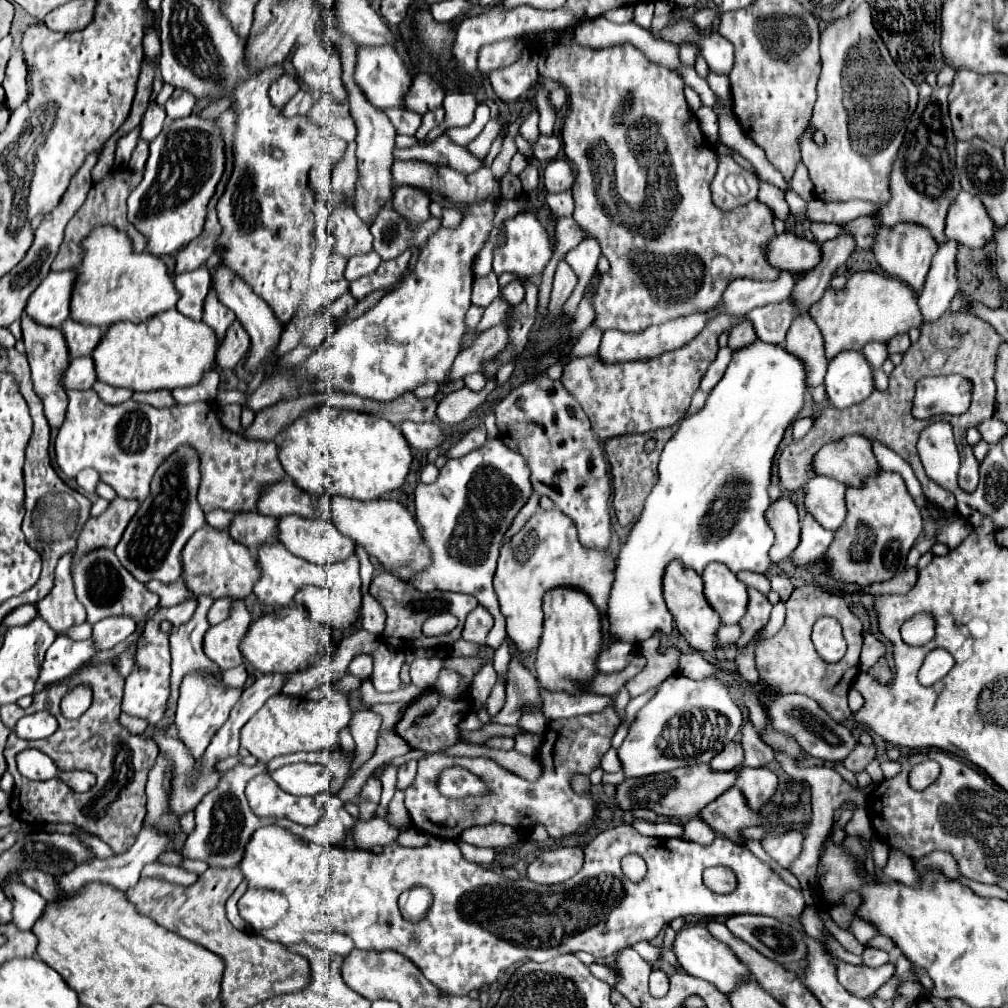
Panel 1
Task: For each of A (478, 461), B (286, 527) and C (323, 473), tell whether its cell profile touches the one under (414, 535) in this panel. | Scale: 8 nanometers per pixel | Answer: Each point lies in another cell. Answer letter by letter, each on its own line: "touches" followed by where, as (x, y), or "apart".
A: touches (425, 543)
B: touches (340, 531)
C: touches (351, 498)

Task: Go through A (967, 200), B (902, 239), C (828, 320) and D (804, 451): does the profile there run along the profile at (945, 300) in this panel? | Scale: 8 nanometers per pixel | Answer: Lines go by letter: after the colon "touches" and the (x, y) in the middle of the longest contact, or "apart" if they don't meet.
A: touches (953, 239)
B: touches (928, 270)
C: touches (919, 309)
D: touches (937, 318)

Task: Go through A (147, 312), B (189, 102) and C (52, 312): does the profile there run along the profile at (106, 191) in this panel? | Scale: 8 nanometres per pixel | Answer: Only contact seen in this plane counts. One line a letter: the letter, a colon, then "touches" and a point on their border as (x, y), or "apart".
A: touches (113, 227)
B: apart
C: touches (61, 269)

